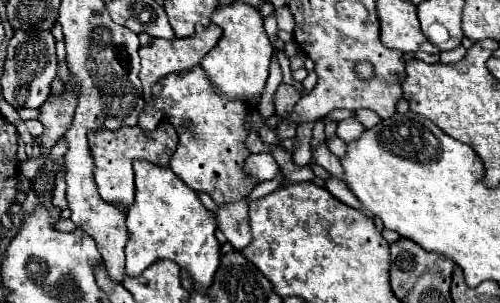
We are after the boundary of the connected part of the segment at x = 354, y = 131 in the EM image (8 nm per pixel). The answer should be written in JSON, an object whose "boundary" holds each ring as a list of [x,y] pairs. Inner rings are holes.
{"boundary":[[[343,119],[343,121],[337,123],[337,135],[339,135],[345,143],[359,139],[359,135],[361,135],[363,131],[365,131],[365,127],[363,127],[359,121],[355,121],[355,119]]]}

